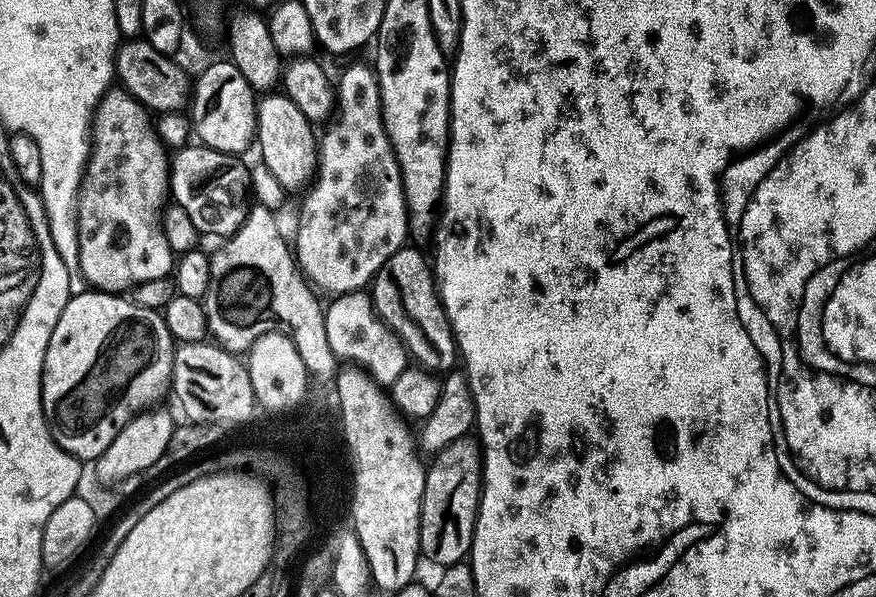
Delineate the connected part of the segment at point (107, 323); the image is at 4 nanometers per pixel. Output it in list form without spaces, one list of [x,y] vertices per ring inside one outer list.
[[[84,290],[66,302],[54,334],[44,355],[42,402],[44,418],[56,445],[81,462],[95,462],[118,438],[120,431],[145,410],[151,409],[164,395],[169,395],[172,364],[175,362],[174,341],[163,315],[143,303],[131,304],[123,295]]]

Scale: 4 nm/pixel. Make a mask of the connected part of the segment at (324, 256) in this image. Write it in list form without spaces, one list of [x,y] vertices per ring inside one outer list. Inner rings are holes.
[[[356,64],[341,74],[340,84],[338,80],[338,116],[339,112],[340,124],[334,125],[326,136],[319,137],[318,169],[307,189],[308,197],[300,208],[296,244],[294,240],[294,254],[301,271],[306,276],[308,274],[307,279],[313,285],[316,283],[331,294],[367,289],[376,279],[376,271],[399,248],[405,247],[410,237],[400,173],[380,121],[380,88],[376,85],[376,73],[369,65],[367,68],[364,64]]]

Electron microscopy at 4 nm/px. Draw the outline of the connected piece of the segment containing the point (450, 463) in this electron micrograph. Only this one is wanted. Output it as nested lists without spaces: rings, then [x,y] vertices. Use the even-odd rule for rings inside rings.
[[[465,435],[441,452],[435,453],[433,464],[427,465],[424,474],[424,497],[420,507],[420,551],[423,559],[432,564],[447,566],[459,564],[471,553],[472,535],[476,529],[476,515],[480,509],[480,489],[484,482],[484,457],[479,439]]]

